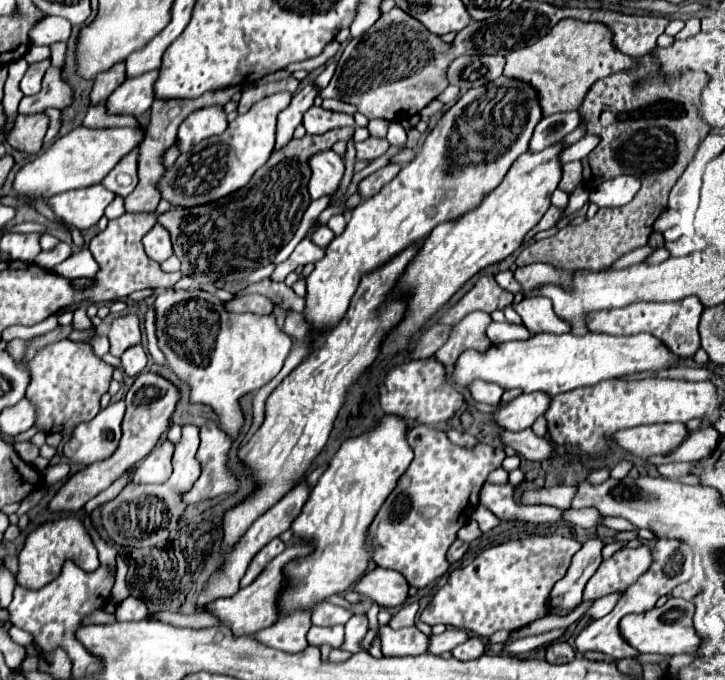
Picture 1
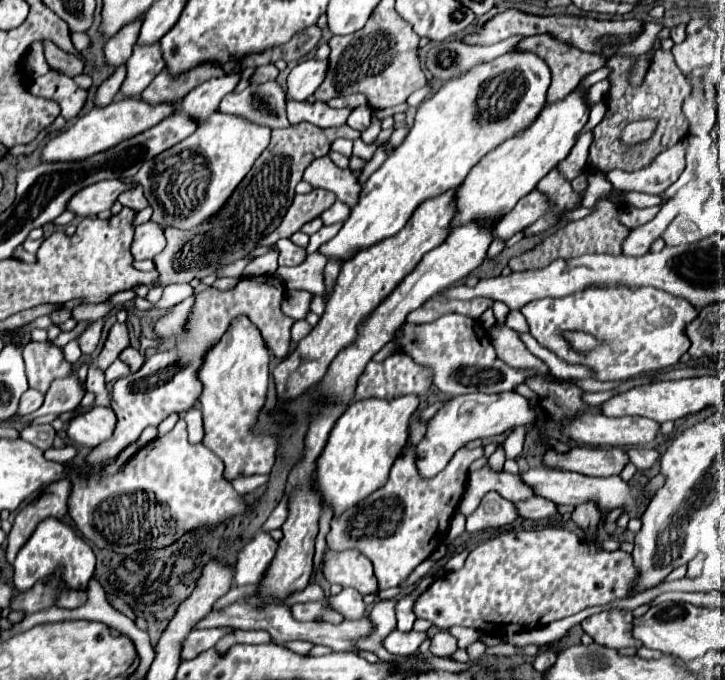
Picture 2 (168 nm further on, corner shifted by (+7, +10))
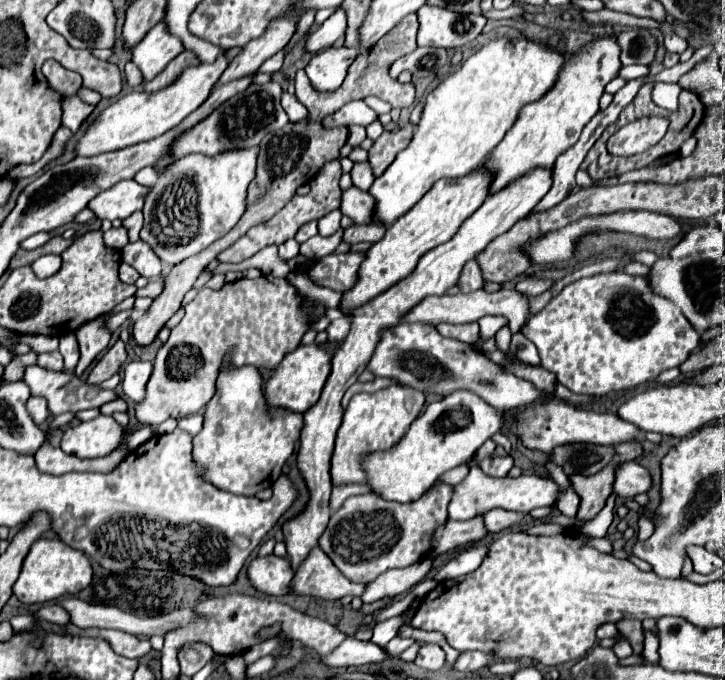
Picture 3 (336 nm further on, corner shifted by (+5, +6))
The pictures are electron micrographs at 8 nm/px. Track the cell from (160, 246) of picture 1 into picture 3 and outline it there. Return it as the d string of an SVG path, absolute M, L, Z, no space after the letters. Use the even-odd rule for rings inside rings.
M138 240L138 242L124 246L120 254L122 254L122 260L126 264L130 264L132 268L136 268L140 272L140 276L158 278L162 274L162 268L164 268L162 260L156 256L152 246L144 240Z

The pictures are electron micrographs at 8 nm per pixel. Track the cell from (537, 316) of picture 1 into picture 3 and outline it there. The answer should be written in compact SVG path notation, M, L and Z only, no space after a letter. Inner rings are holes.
M620 270L580 278L568 284L538 314L528 318L522 334L536 344L540 366L556 374L558 382L562 382L568 390L588 396L602 396L650 382L664 370L680 366L700 344L700 334L688 318L684 318L676 304L654 294L644 276L628 276Z

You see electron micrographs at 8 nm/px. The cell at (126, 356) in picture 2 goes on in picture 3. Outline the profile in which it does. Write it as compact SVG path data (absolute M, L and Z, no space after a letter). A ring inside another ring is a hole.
M134 360L134 362L126 364L122 390L124 390L124 394L126 394L126 398L130 402L136 402L136 400L140 400L140 396L144 396L144 384L148 382L150 372L152 372L152 364L150 362Z

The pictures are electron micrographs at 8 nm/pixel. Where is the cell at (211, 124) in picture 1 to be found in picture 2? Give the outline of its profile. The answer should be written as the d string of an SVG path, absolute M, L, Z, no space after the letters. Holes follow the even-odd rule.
M232 72L232 74L226 74L222 78L206 80L182 100L182 110L186 114L194 116L198 122L204 122L212 112L218 110L220 100L226 94L234 92L238 82L240 82L240 72Z

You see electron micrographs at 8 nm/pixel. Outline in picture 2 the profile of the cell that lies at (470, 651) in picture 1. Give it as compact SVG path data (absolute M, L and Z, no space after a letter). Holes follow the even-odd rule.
M440 630L440 632L436 632L432 638L430 638L430 652L434 654L434 656L450 656L450 654L454 654L456 652L456 638L452 638L448 632L444 632L444 630Z

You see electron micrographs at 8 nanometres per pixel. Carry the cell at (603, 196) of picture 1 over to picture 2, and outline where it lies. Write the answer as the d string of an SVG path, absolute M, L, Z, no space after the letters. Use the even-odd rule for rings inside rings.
M682 140L676 146L664 150L642 170L636 170L636 172L612 170L606 174L606 178L614 186L614 190L620 190L620 192L636 190L646 194L664 194L664 190L678 180L678 176L686 166L686 160L684 160L686 144L688 142Z

